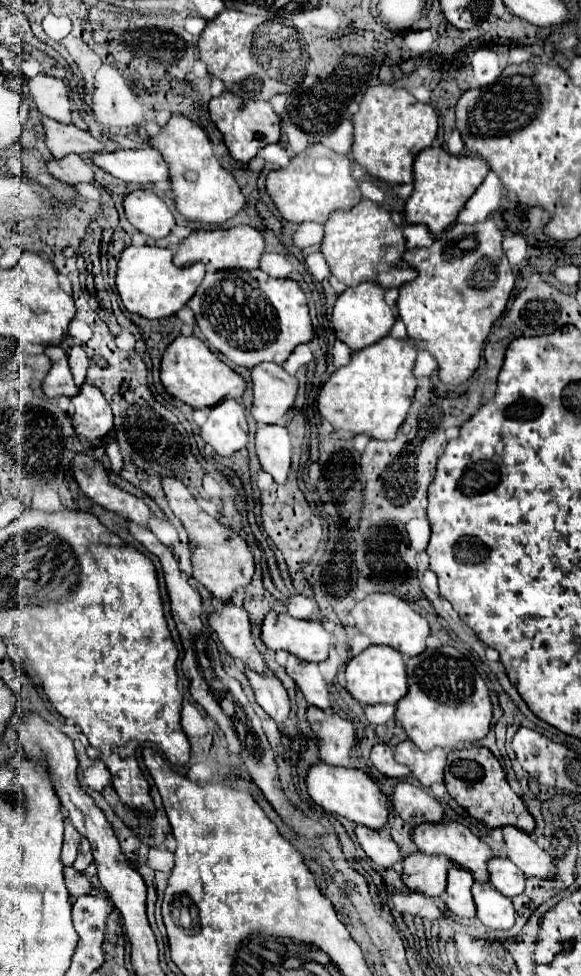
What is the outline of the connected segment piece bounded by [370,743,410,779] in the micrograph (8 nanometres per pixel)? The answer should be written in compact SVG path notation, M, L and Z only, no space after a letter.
M384 743L374 745L370 759L372 759L374 767L376 767L382 775L386 775L386 777L404 779L404 777L410 775L410 769L408 769L406 765L396 763L396 759L394 759L394 751L392 751L388 745L384 745Z

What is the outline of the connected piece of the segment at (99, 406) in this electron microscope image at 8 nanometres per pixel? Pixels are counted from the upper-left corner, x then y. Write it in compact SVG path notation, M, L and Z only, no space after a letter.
M84 383L80 387L80 393L72 397L74 403L74 415L72 425L80 439L88 439L94 445L100 445L102 439L112 429L112 411L106 403L102 391L98 387Z

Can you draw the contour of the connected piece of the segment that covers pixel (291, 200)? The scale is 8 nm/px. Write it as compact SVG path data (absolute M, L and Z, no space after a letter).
M322 143L306 147L302 153L292 157L288 167L270 171L266 177L266 189L280 215L292 223L324 223L332 211L350 209L362 199L358 181L352 177L352 159L324 147Z

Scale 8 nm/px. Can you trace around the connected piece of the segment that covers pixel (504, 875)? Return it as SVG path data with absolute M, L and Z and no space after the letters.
M492 857L488 861L490 871L490 883L506 897L516 897L524 891L526 875L510 861L502 857Z

